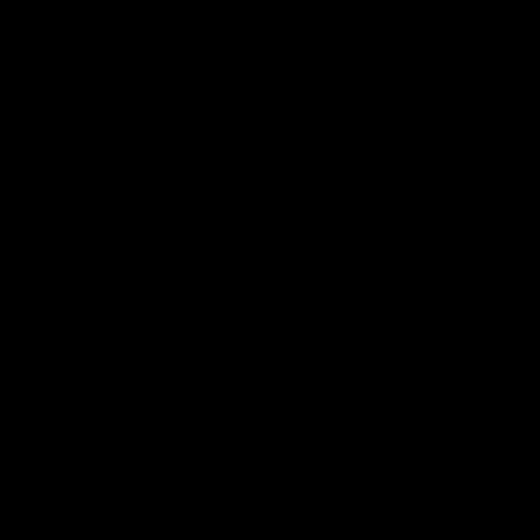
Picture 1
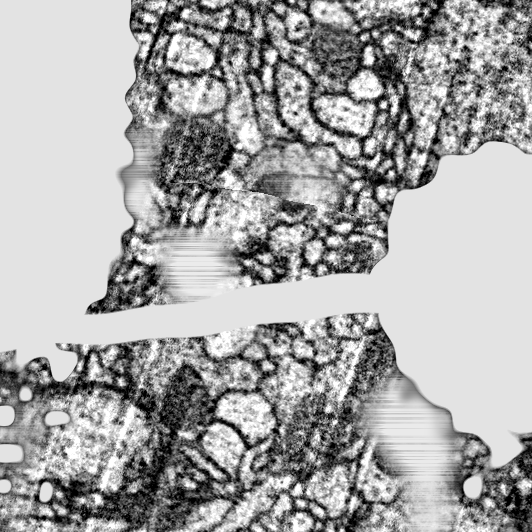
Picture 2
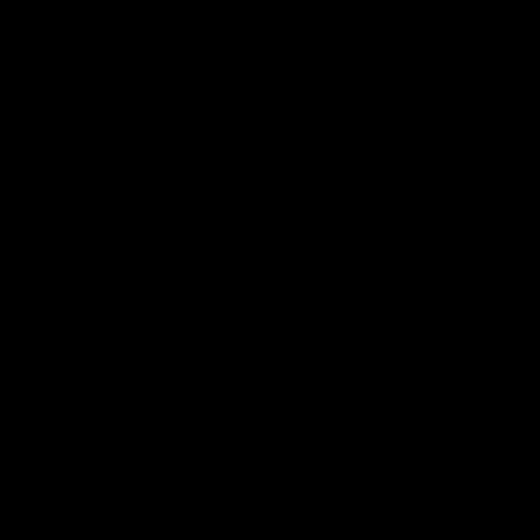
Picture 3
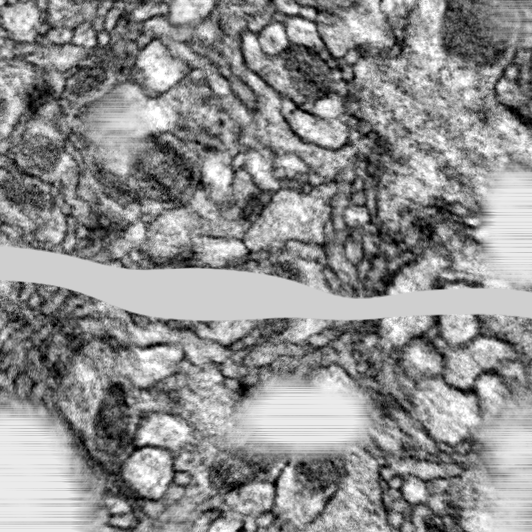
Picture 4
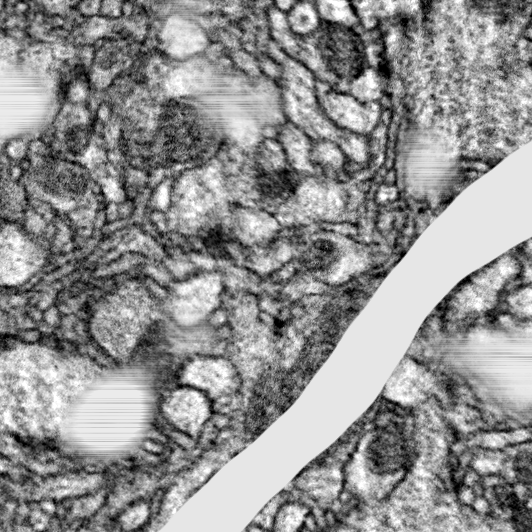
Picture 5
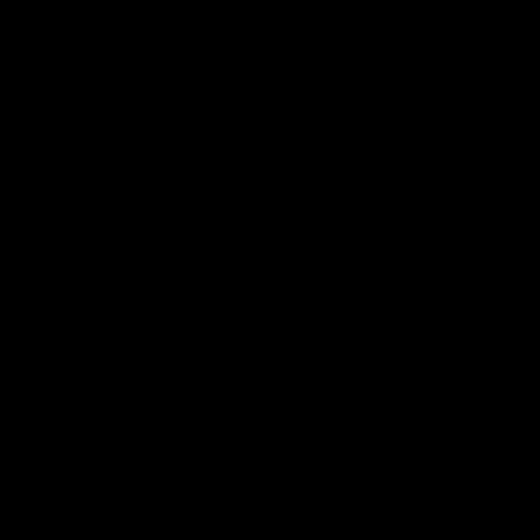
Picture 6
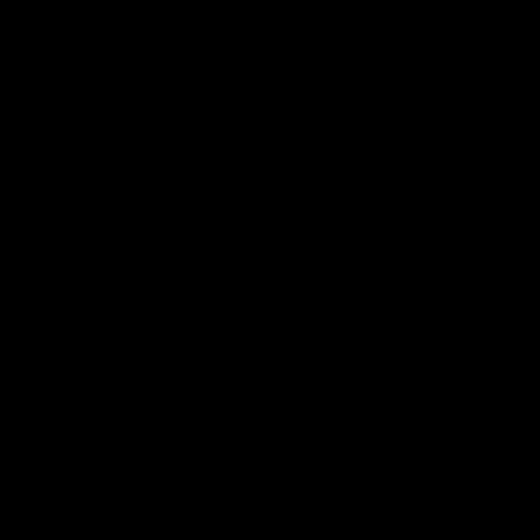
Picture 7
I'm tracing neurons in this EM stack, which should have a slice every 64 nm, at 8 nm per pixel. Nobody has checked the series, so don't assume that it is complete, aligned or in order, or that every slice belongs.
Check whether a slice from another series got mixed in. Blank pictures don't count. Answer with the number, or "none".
none

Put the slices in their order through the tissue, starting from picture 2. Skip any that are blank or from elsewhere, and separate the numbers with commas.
2, 5, 4

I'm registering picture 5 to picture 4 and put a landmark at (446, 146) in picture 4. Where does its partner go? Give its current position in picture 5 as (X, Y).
(466, 106)

